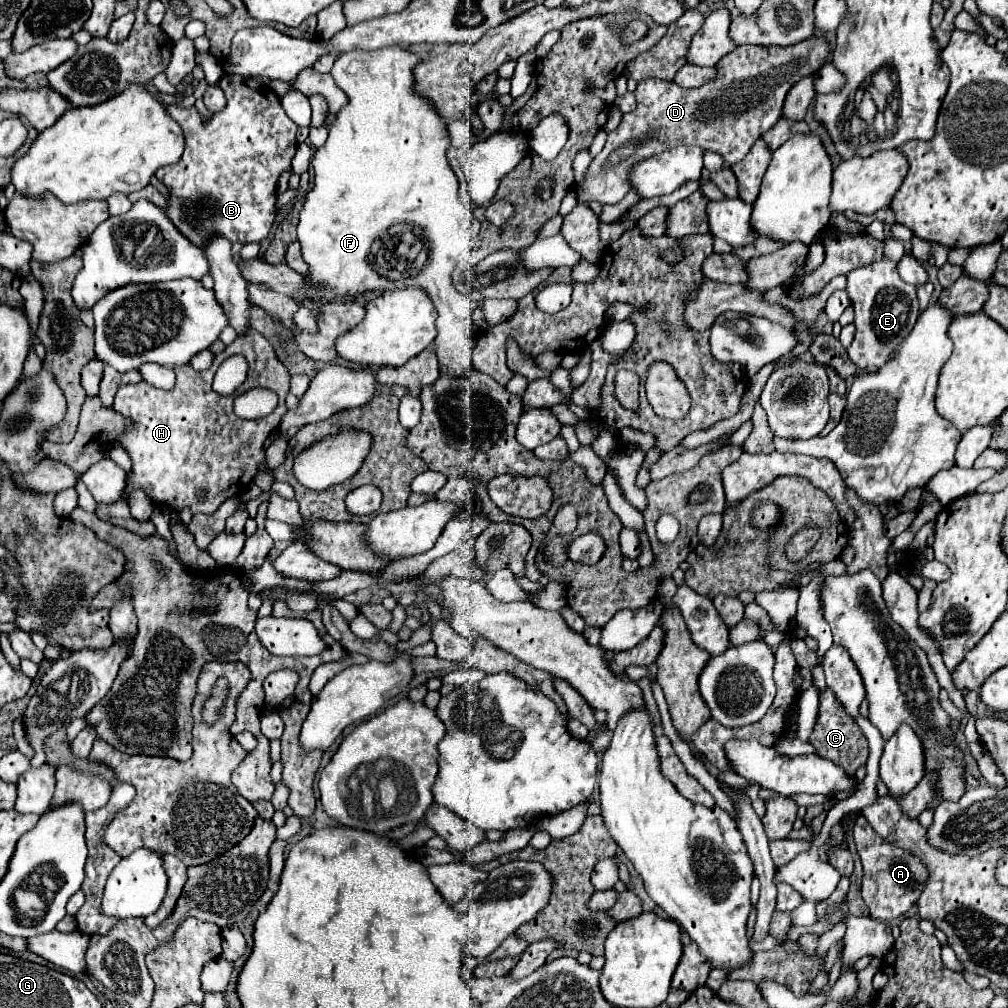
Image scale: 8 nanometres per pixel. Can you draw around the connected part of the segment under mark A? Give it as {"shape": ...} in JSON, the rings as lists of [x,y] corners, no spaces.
{"shape":[[[863,815],[857,817],[853,835],[857,843],[857,853],[863,863],[863,899],[867,903],[869,915],[881,921],[901,919],[923,893],[927,883],[927,867],[923,867],[921,859],[915,859],[909,851],[901,851],[893,843],[881,839],[867,823],[867,819],[863,819]]]}

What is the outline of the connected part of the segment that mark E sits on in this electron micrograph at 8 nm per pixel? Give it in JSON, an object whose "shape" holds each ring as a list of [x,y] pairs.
{"shape":[[[889,237],[889,239],[885,239],[885,255],[881,261],[871,263],[867,267],[859,267],[847,275],[847,293],[855,307],[855,325],[857,325],[855,339],[849,345],[847,353],[849,353],[849,359],[859,369],[879,369],[891,357],[891,353],[897,349],[897,345],[911,333],[911,329],[921,313],[919,301],[917,301],[917,289],[911,287],[909,283],[903,283],[903,279],[897,273],[897,263],[903,257],[903,253],[905,253],[905,245],[899,239]]]}

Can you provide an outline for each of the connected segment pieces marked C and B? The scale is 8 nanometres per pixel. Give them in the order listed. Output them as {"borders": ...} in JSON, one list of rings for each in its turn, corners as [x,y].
{"borders":[[[[829,687],[819,689],[819,713],[813,733],[809,735],[809,743],[815,747],[815,753],[819,753],[823,759],[831,759],[831,763],[837,763],[851,776],[855,775],[861,765],[867,763],[867,755],[869,755],[867,739],[859,729],[859,725],[851,719],[851,715],[843,711],[843,705],[839,703],[839,699]]],[[[223,75],[219,81],[227,105],[223,111],[215,113],[207,123],[197,113],[195,107],[179,107],[167,105],[167,113],[175,119],[185,133],[185,151],[179,163],[159,167],[155,177],[169,189],[169,205],[163,209],[167,219],[177,227],[183,237],[203,249],[203,243],[211,239],[211,235],[223,235],[231,243],[261,243],[267,239],[273,219],[277,215],[277,179],[283,171],[291,169],[291,159],[297,151],[295,131],[297,125],[285,115],[277,93],[259,81],[243,79],[239,75]]]]}

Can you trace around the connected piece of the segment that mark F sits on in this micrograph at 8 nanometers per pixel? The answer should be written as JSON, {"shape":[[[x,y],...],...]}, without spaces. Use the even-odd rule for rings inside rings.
{"shape":[[[391,45],[391,47],[383,47],[383,49],[375,49],[375,51],[359,51],[359,49],[355,49],[355,51],[343,53],[343,55],[337,59],[337,63],[335,63],[333,69],[331,69],[331,75],[333,75],[337,87],[339,87],[343,93],[349,95],[349,103],[339,109],[339,115],[335,117],[333,125],[329,127],[329,139],[327,139],[327,143],[325,143],[323,147],[319,147],[319,149],[315,151],[315,155],[313,155],[313,161],[311,161],[311,163],[313,163],[313,171],[315,171],[315,185],[313,185],[313,189],[305,195],[305,207],[303,207],[301,217],[299,217],[297,235],[299,235],[299,243],[301,243],[301,247],[303,247],[303,259],[305,259],[305,261],[309,263],[309,267],[311,267],[311,271],[309,271],[309,281],[311,281],[313,285],[323,285],[323,295],[307,295],[307,297],[313,299],[313,301],[321,301],[321,303],[325,303],[325,301],[337,301],[343,293],[363,293],[363,291],[377,291],[377,289],[381,289],[381,291],[387,291],[387,289],[389,289],[389,291],[391,291],[391,289],[403,289],[403,287],[423,287],[425,291],[429,291],[429,295],[433,297],[431,301],[437,305],[437,313],[439,313],[439,317],[437,317],[437,331],[439,331],[439,333],[437,333],[437,337],[435,337],[435,353],[437,353],[437,357],[439,357],[439,369],[441,369],[441,373],[445,373],[445,375],[449,375],[449,377],[463,377],[463,375],[469,375],[471,369],[473,369],[473,367],[471,367],[471,349],[473,349],[475,333],[467,327],[467,319],[471,319],[471,313],[473,313],[473,309],[475,309],[477,305],[475,305],[467,295],[459,295],[459,293],[455,291],[455,287],[453,287],[453,283],[451,283],[451,273],[453,273],[453,269],[455,269],[455,265],[457,265],[457,259],[459,259],[463,247],[469,247],[469,243],[471,243],[471,239],[473,239],[473,221],[475,221],[475,215],[473,215],[471,207],[465,207],[465,205],[459,201],[459,193],[457,193],[459,181],[457,181],[453,169],[451,169],[449,163],[447,163],[447,155],[445,155],[445,153],[447,153],[447,147],[451,145],[451,137],[449,137],[445,119],[435,111],[435,107],[431,107],[431,103],[427,103],[427,99],[423,99],[423,95],[419,95],[419,93],[415,91],[413,69],[415,69],[417,65],[419,65],[419,57],[417,57],[415,53],[411,53],[409,49],[401,47],[401,45]],[[397,223],[415,223],[415,225],[419,225],[419,227],[423,229],[425,237],[429,239],[429,259],[427,259],[425,267],[423,267],[417,275],[385,275],[385,271],[379,273],[379,267],[373,267],[373,263],[371,263],[371,259],[369,259],[369,255],[371,255],[371,243],[377,241],[377,239],[381,239],[381,237],[387,233],[387,229],[393,227],[393,225],[397,225]]]}

